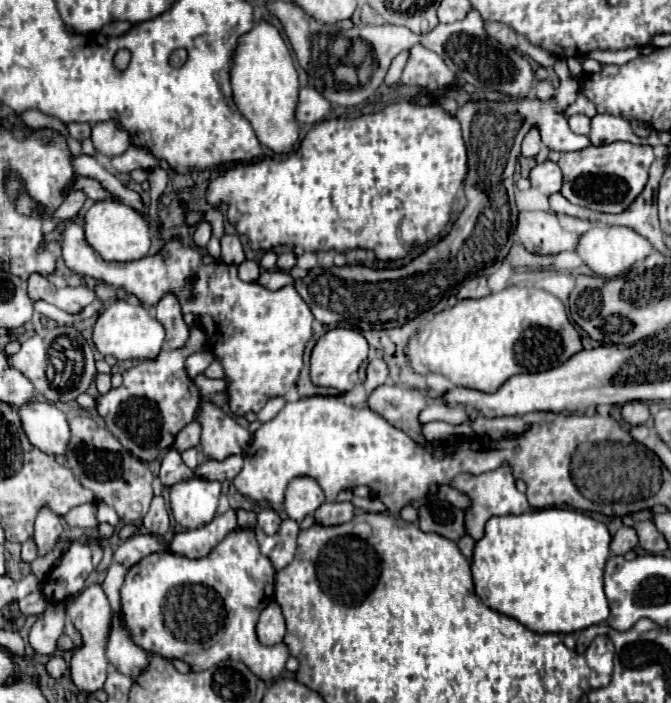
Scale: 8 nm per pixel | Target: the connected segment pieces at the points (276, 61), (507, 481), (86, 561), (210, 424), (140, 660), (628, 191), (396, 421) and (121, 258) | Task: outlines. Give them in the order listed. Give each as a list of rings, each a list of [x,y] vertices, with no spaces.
[[[258,22],[242,40],[238,40],[232,66],[232,94],[242,116],[250,120],[260,144],[274,154],[288,154],[298,142],[298,88],[298,72],[280,32],[268,22]]]
[[[502,464],[492,472],[484,472],[482,476],[458,476],[454,480],[456,488],[462,488],[462,492],[470,492],[472,506],[466,512],[466,532],[474,540],[480,540],[484,536],[484,526],[492,516],[502,516],[502,514],[524,514],[530,510],[530,504],[526,500],[526,494],[516,490],[514,476],[510,464]]]
[[[72,544],[70,552],[62,556],[60,564],[50,572],[46,586],[42,592],[50,600],[64,600],[70,594],[76,594],[84,588],[90,572],[94,570],[90,562],[90,546],[88,544]]]
[[[212,402],[200,404],[198,420],[202,422],[200,454],[204,460],[226,460],[228,456],[244,454],[250,446],[252,434]]]
[[[116,612],[116,626],[112,626],[110,640],[106,646],[106,656],[112,666],[116,666],[122,674],[136,678],[148,666],[148,654],[138,644],[132,642],[130,630],[126,628],[120,612]]]
[[[630,142],[588,146],[580,152],[562,154],[562,158],[558,160],[558,166],[564,174],[562,194],[572,204],[586,206],[596,212],[622,212],[630,206],[630,200],[634,200],[634,196],[642,192],[652,162],[652,146],[636,146]]]
[[[386,384],[368,396],[368,406],[396,428],[402,428],[408,436],[414,436],[414,440],[422,440],[422,444],[426,442],[418,420],[420,412],[426,408],[426,396],[420,390]]]
[[[102,200],[96,202],[84,214],[84,232],[88,244],[104,258],[114,262],[130,262],[140,260],[150,250],[150,224],[142,212],[132,206],[126,206],[118,200]]]

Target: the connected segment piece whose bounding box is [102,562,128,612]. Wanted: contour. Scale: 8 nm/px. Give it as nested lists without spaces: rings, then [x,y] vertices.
[[[112,562],[110,568],[108,568],[108,574],[106,574],[104,582],[102,582],[102,588],[104,588],[104,592],[106,592],[106,596],[108,596],[110,606],[112,606],[114,612],[120,608],[120,588],[122,588],[122,584],[124,584],[126,572],[128,572],[128,570],[126,570],[122,564]]]

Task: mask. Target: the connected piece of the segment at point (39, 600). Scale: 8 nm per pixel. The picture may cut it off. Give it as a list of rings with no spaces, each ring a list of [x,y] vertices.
[[[32,592],[32,594],[28,594],[26,598],[22,598],[18,604],[20,604],[20,610],[22,610],[26,616],[32,616],[32,614],[40,616],[40,614],[44,612],[48,600],[46,600],[46,596],[44,596],[42,592]]]

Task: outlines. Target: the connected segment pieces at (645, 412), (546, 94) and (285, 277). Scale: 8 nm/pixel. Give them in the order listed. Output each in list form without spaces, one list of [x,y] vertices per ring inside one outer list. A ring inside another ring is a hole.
[[[626,402],[622,406],[622,418],[630,426],[640,426],[650,418],[650,408],[644,402]]]
[[[544,80],[544,82],[538,82],[538,86],[536,86],[536,92],[538,92],[538,98],[540,100],[552,100],[554,96],[556,96],[556,90],[554,90],[554,86],[550,86],[550,82],[548,80]]]
[[[264,270],[258,278],[258,282],[262,286],[266,286],[268,290],[278,290],[280,286],[286,286],[286,284],[292,284],[292,276],[290,272],[284,272],[284,270]]]

